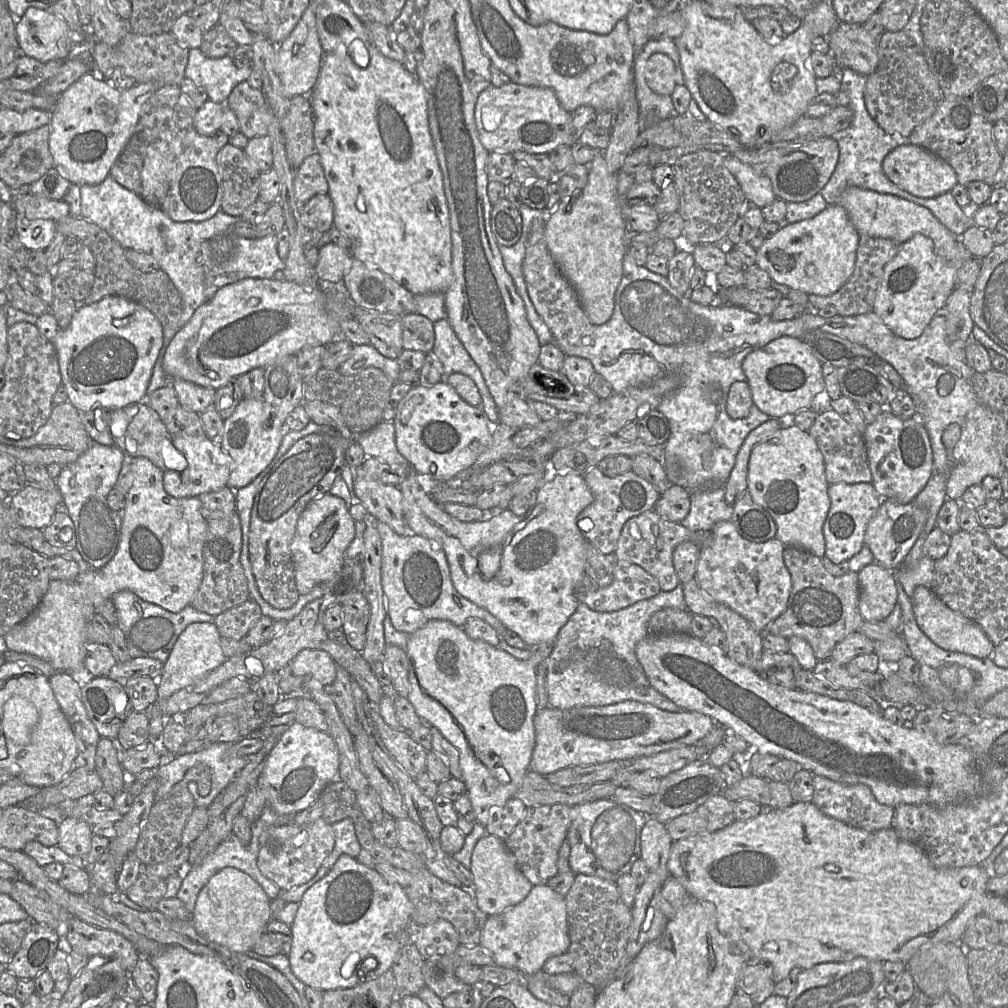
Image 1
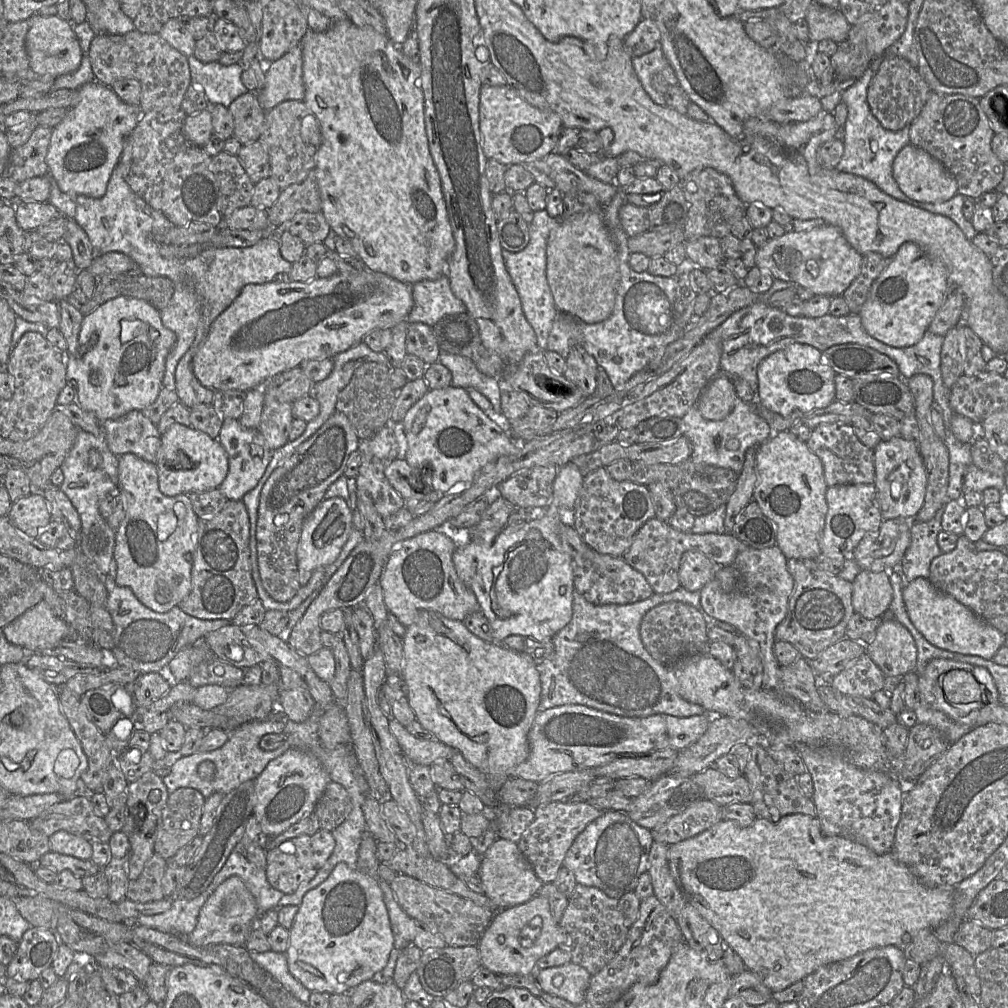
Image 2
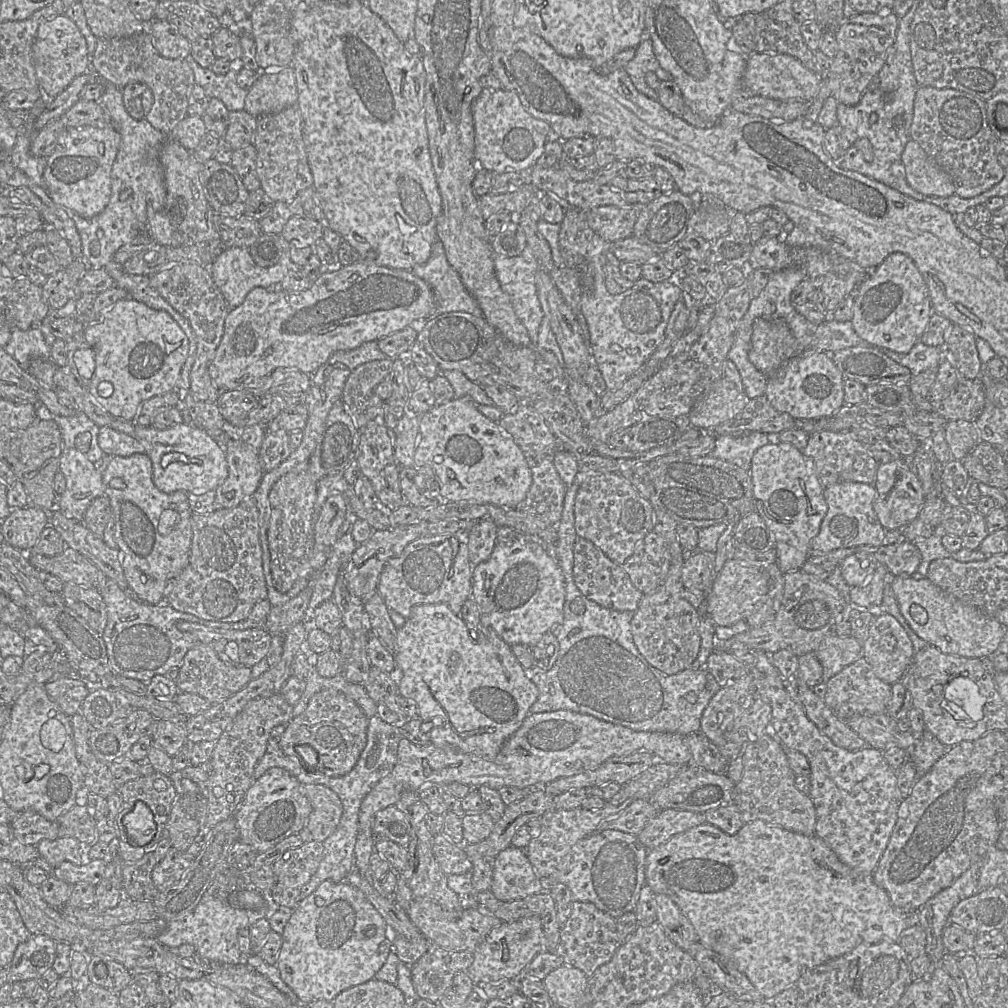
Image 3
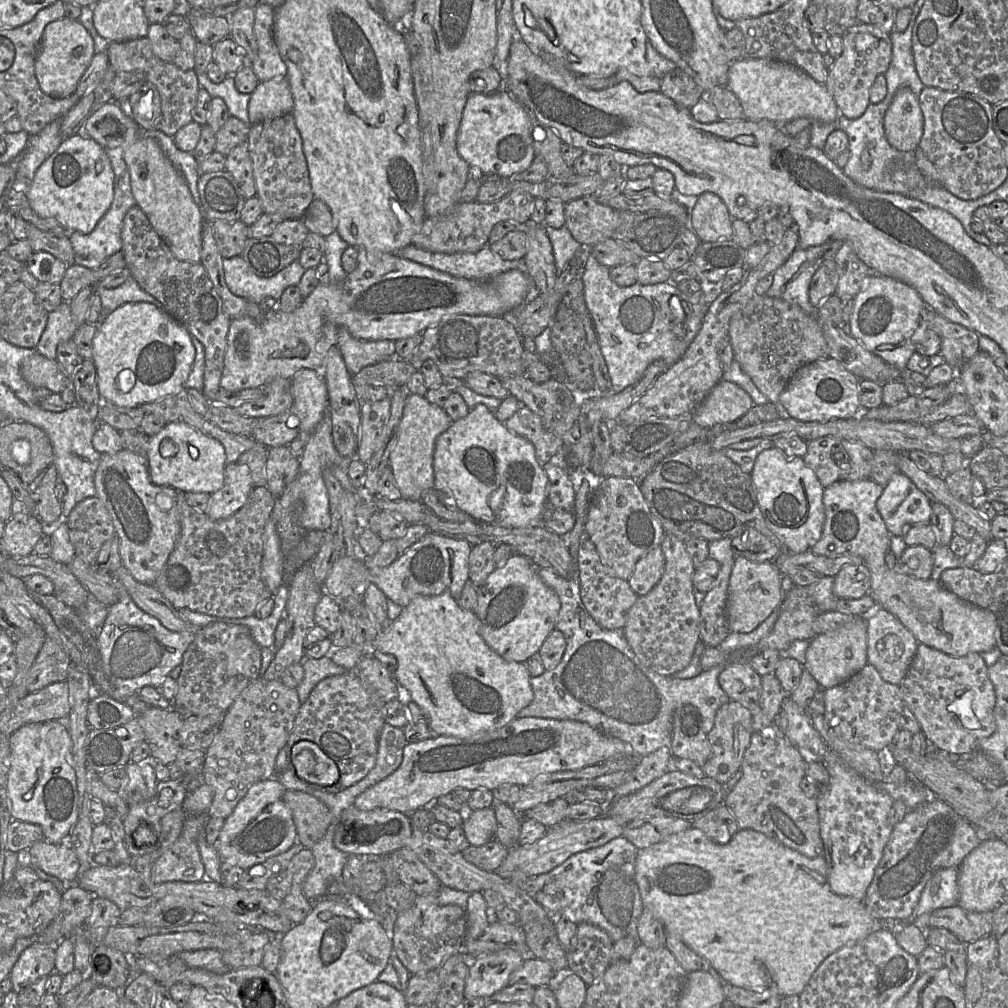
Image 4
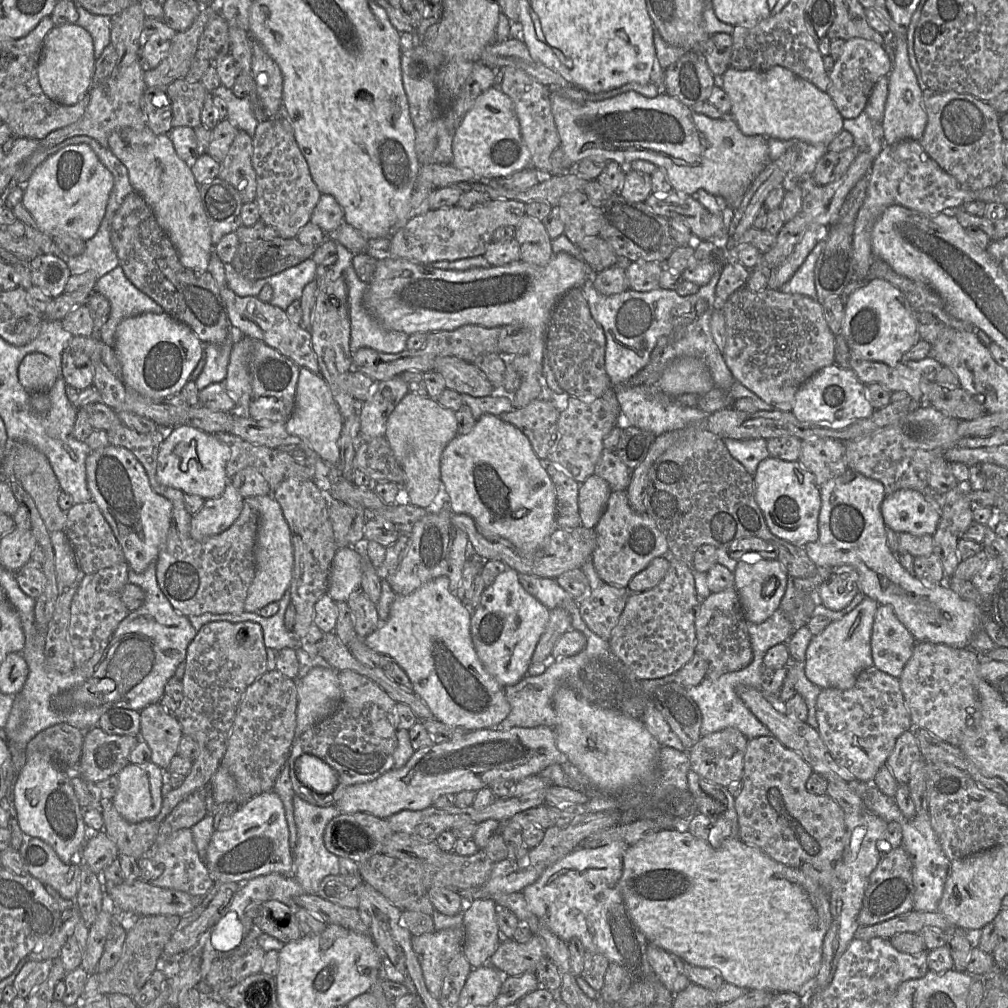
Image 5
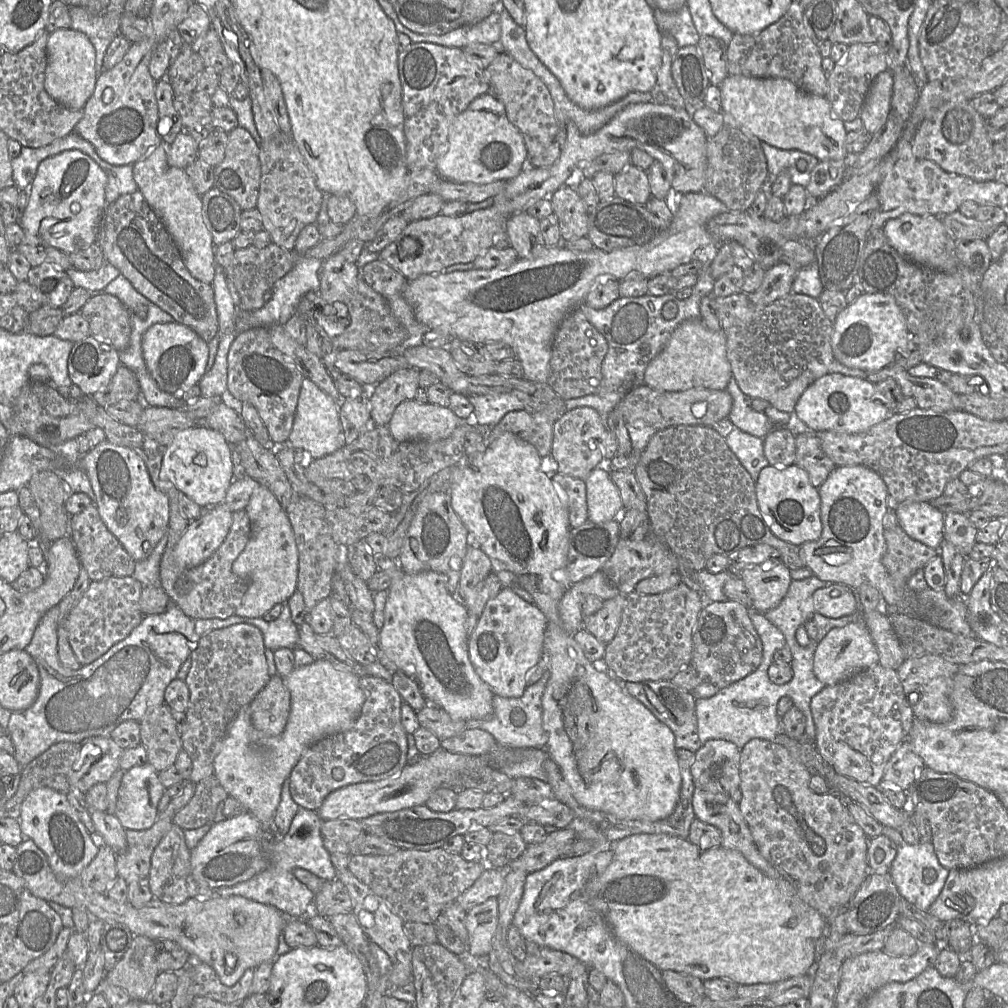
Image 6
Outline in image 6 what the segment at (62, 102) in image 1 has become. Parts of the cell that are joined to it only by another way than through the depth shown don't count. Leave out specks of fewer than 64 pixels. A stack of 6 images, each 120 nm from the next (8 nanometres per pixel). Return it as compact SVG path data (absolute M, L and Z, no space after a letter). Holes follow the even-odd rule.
M79 150L64 151L43 160L27 190L27 206L19 221L24 230L23 243L48 245L71 254L97 242L106 207L106 184L105 172Z

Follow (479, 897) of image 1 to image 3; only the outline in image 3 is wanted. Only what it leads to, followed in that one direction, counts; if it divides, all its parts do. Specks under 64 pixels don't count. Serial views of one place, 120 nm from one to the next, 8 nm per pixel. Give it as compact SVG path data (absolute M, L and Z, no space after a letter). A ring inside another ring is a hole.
M511 845L494 858L490 891L498 900L510 902L543 891L543 885L525 851Z

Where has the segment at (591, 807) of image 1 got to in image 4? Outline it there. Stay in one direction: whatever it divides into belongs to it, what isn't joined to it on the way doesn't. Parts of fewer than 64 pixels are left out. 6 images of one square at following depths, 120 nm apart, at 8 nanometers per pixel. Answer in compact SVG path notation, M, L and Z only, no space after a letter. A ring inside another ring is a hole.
M622 835L606 844L570 856L545 874L527 881L527 893L551 916L564 916L576 925L590 923L606 931L613 942L623 937L639 941L637 924L643 911L635 880L638 849Z

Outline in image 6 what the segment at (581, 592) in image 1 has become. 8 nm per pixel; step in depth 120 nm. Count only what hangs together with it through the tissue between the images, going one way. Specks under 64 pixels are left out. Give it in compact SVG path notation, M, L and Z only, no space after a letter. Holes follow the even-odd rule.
M619 593L614 598L603 601L596 613L583 617L582 628L603 644L608 644L615 636L621 621L625 596Z

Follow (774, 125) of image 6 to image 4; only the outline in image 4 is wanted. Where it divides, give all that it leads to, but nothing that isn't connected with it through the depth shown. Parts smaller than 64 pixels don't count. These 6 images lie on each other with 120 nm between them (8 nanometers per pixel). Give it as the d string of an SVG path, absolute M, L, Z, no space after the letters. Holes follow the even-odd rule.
M738 59L728 71L727 87L736 95L744 117L751 121L783 124L797 118L811 121L838 122L841 115L826 86L803 70L788 63L770 59Z

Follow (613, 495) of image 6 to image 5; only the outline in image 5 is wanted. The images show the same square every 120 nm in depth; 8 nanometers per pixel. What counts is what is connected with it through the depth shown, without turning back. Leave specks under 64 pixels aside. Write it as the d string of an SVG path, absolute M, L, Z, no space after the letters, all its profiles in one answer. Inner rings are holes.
M592 474L579 485L579 513L581 525L595 528L603 515L612 490L603 478Z

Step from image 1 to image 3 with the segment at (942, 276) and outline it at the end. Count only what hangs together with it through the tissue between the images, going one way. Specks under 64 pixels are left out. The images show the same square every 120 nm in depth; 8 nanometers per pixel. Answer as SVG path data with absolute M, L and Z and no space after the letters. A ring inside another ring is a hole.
M901 252L889 255L854 291L852 325L873 346L908 353L921 339L935 312L926 281L914 261Z

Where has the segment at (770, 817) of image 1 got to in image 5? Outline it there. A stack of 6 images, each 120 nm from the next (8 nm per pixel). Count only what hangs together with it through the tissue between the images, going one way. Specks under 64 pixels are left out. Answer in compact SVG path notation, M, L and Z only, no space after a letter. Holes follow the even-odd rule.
M663 829L627 847L622 858L622 874L618 886L634 924L648 943L675 954L687 963L719 972L726 983L748 990L792 992L800 995L811 982L814 983L822 960L824 937L832 921L829 896L818 883L800 870L771 859L760 849L746 844L739 838L728 838L723 840L719 847L714 847L693 836L688 830Z

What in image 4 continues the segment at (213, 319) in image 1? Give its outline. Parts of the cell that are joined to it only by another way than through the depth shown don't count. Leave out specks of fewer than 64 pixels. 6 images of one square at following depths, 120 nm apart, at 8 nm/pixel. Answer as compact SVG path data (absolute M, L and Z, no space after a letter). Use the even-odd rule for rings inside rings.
M364 247L358 249L357 268L348 273L342 283L321 281L301 305L292 312L271 310L266 319L257 322L244 316L231 320L220 388L234 391L264 387L275 378L292 378L303 368L321 370L324 357L317 351L323 327L331 323L344 327L354 338L362 340L393 340L408 338L437 324L443 317L454 314L502 317L523 305L532 279L520 270L503 272L486 281L457 278L419 263Z

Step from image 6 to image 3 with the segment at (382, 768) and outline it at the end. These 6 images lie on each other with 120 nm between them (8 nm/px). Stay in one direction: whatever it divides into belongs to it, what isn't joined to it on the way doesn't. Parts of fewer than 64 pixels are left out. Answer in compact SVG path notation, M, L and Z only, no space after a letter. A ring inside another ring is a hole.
M334 689L322 690L310 699L302 714L293 717L286 725L279 746L286 755L297 757L297 745L310 745L318 753L318 765L314 771L340 777L354 768L364 750L368 724L369 718L351 698Z

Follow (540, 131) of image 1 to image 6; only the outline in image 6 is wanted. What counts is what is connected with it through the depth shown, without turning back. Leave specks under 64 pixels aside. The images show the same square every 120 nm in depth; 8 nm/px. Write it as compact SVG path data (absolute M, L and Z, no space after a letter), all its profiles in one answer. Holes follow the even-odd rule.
M489 92L474 99L452 123L447 141L441 146L436 172L441 178L460 184L489 184L516 177L529 165L528 158L522 135L507 119L504 105Z

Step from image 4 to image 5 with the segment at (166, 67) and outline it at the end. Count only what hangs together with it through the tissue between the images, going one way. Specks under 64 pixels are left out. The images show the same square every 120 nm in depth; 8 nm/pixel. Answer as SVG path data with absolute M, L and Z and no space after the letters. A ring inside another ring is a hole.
M178 79L165 87L171 101L172 128L197 128L201 124L201 110L208 92L202 83Z

